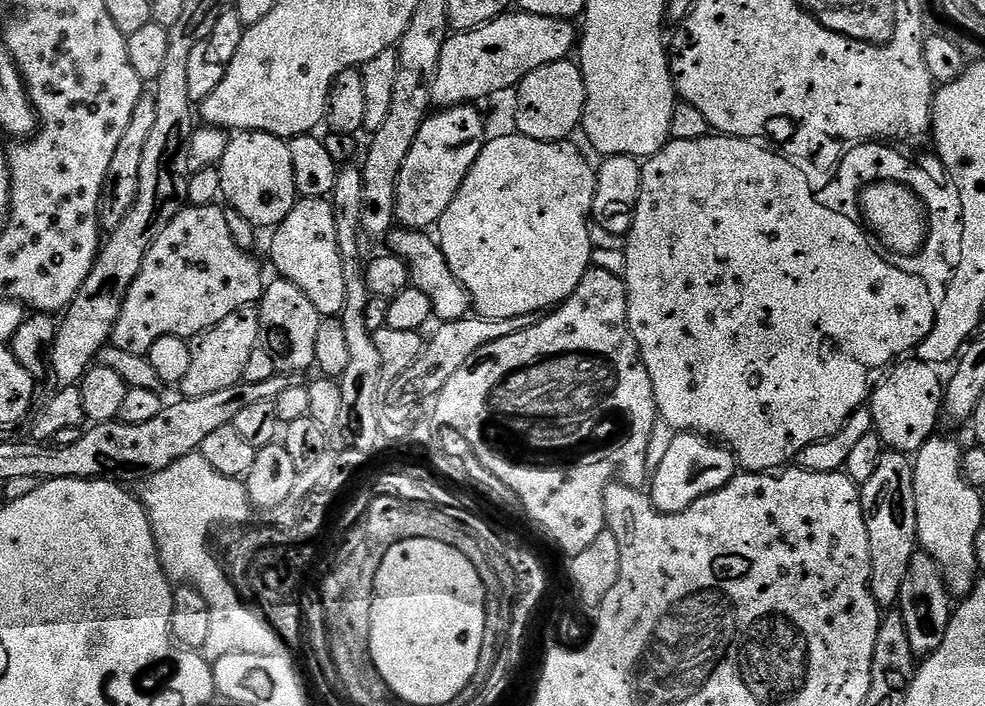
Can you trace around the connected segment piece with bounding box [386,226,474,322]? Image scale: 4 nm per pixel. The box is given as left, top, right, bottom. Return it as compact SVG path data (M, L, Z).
M403 226L397 227L388 233L386 243L395 255L401 256L408 263L408 272L411 283L426 298L430 298L432 315L437 321L462 320L469 315L474 301L469 298L468 292L462 286L459 276L454 275L452 267L446 262L443 247L428 237L424 230L413 230Z

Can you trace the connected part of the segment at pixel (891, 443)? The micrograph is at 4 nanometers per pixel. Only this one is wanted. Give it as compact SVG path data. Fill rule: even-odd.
M908 358L897 363L875 385L870 397L872 426L879 434L885 449L915 454L920 451L920 447L927 440L932 439L937 431L936 423L942 420L946 387L942 376L940 380L940 376L936 372L939 371L933 365L924 364L921 360L915 358Z

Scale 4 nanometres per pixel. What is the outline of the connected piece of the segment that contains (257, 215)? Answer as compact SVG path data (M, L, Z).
M237 132L229 139L226 146L226 154L218 161L220 173L220 190L223 199L243 218L248 218L257 229L275 229L276 225L282 223L295 206L298 193L294 182L294 162L290 162L289 141L282 140L274 134L265 132Z

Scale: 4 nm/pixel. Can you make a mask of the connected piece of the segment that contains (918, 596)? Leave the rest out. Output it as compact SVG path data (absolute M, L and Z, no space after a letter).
M917 550L910 562L910 570L906 570L906 582L902 582L898 611L906 621L906 634L910 637L910 646L914 646L914 654L918 658L934 655L938 646L942 646L948 623L952 621L954 597L948 591L938 562L923 550Z

